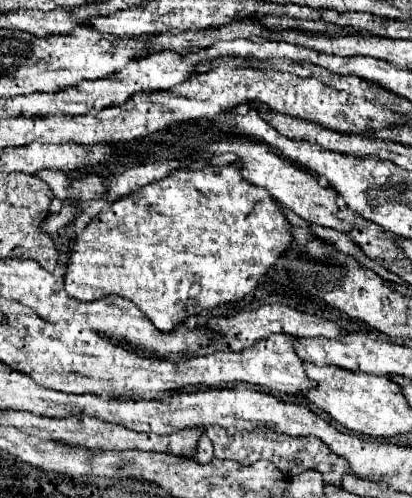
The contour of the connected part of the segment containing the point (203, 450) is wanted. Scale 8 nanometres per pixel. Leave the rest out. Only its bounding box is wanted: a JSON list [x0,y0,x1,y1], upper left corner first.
[191,433,213,463]

